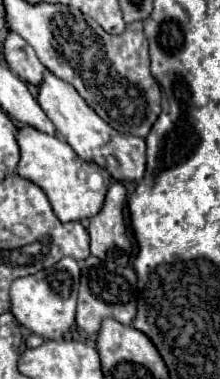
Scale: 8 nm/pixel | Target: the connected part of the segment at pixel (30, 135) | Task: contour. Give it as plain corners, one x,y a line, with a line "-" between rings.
21,127
17,133
17,141
21,147
21,161
17,173
25,179
31,179
45,191
59,221
81,221
99,213
105,201
105,193
111,185
111,177
103,167
95,165
93,161
83,161
71,149
71,145
67,145
67,141
45,135
33,127

